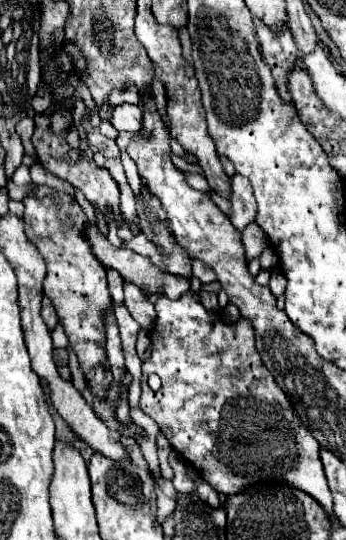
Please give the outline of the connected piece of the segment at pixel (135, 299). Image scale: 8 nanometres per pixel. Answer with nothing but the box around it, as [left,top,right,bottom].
[124,283,154,331]

